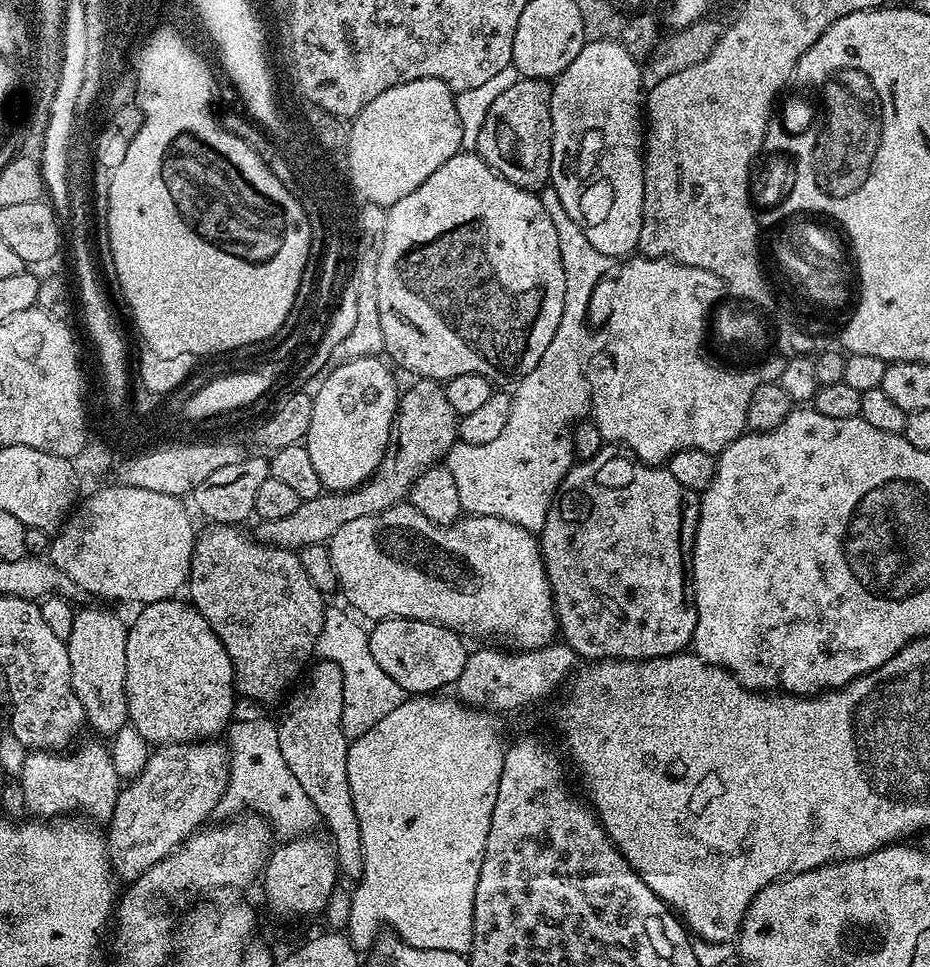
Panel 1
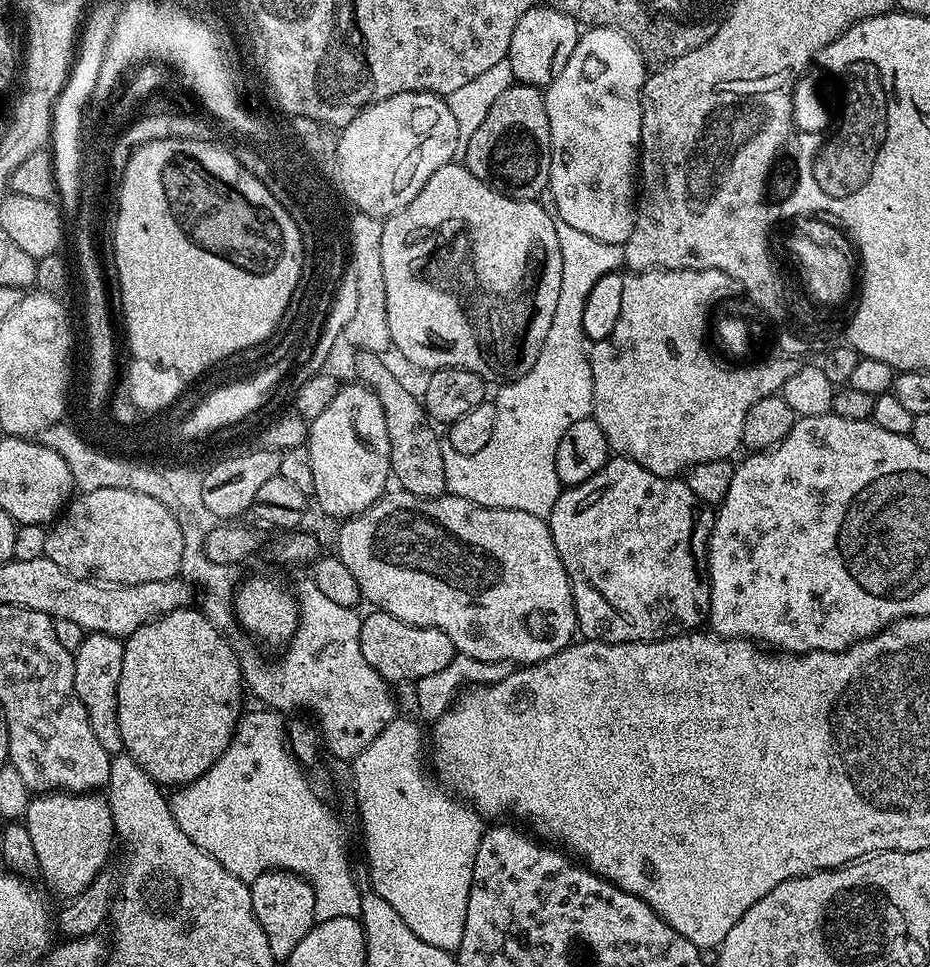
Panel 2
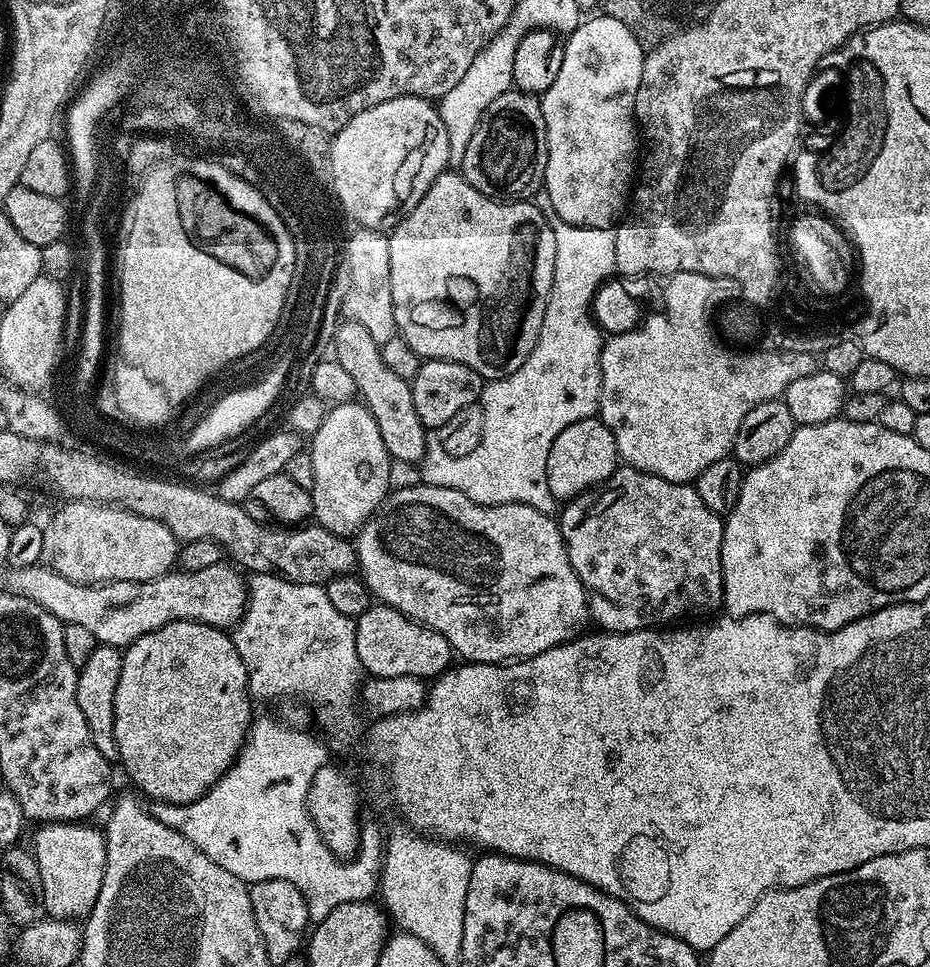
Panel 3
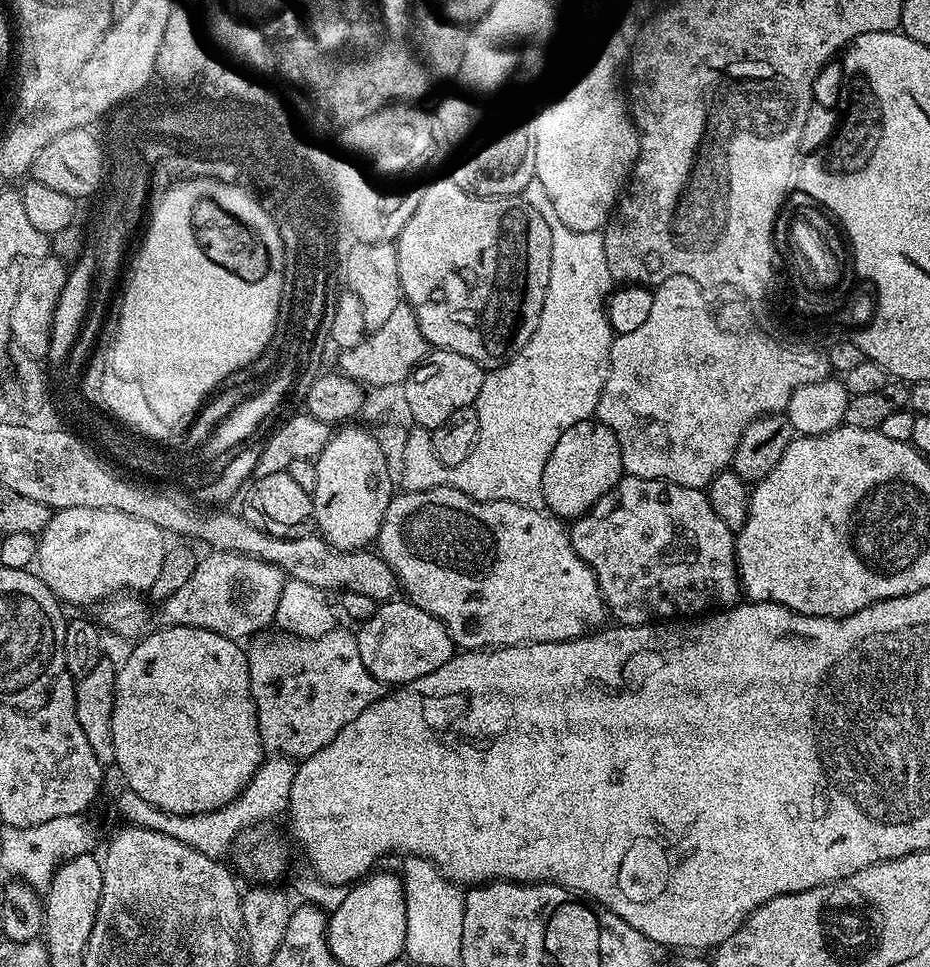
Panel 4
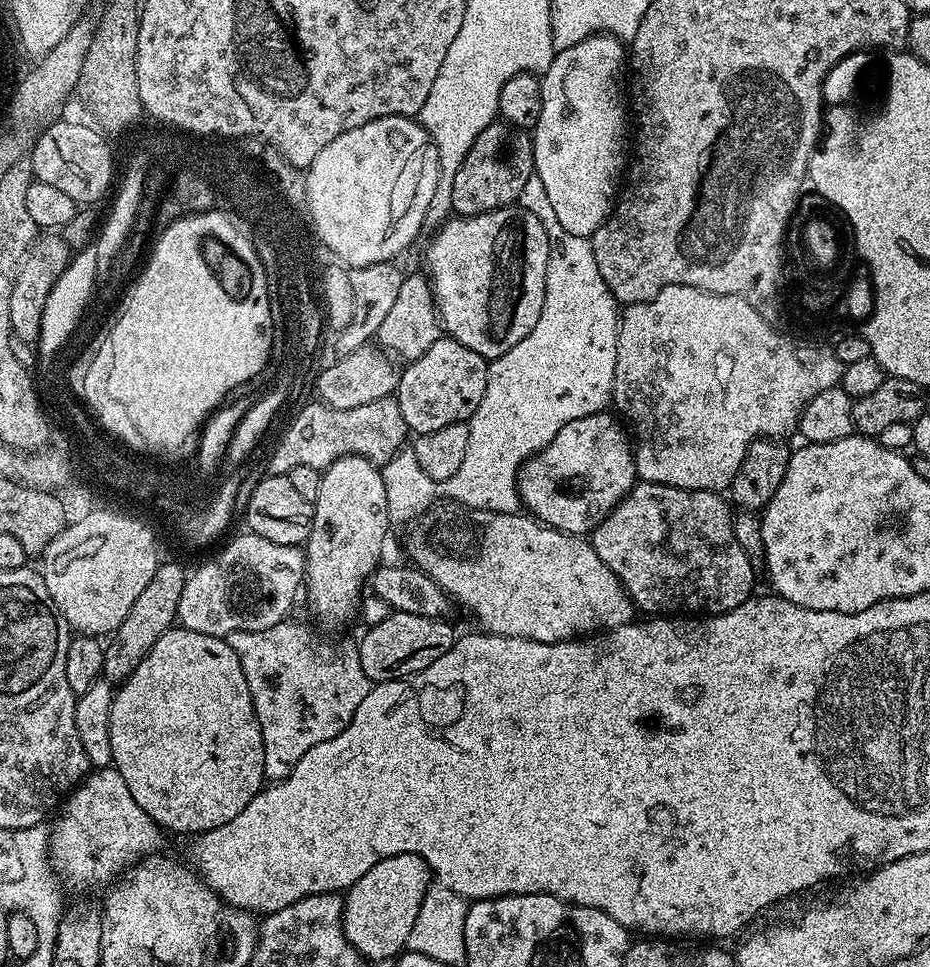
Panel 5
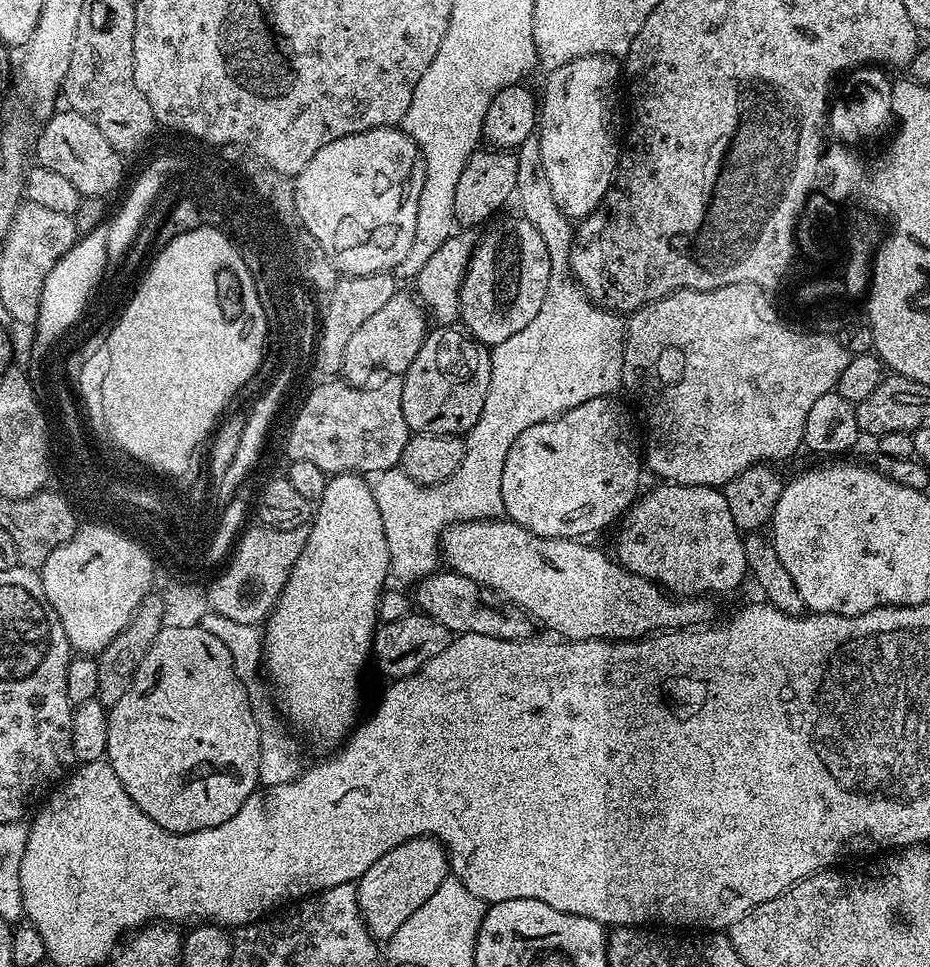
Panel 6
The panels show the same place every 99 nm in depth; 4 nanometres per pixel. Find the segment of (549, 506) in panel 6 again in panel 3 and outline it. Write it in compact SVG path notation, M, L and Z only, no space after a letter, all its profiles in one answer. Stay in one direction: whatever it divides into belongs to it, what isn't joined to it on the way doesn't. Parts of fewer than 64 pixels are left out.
M596 416L574 422L554 438L550 458L546 458L546 482L558 502L567 502L609 480L618 467L614 434Z

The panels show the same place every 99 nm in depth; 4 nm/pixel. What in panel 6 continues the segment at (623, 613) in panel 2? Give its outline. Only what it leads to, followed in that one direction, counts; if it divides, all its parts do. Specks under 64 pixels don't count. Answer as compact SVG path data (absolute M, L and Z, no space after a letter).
M667 482L657 483L657 488L652 488L648 493L641 495L636 503L628 509L626 515L619 521L616 532L616 552L615 559L628 572L638 574L642 578L652 581L653 584L660 585L665 592L677 598L704 598L707 592L732 592L740 583L744 576L749 575L748 563L746 562L746 550L744 549L744 536L738 526L734 526L734 518L730 518L730 506L726 506L726 498L723 491L716 486L690 486L689 484L669 484Z

